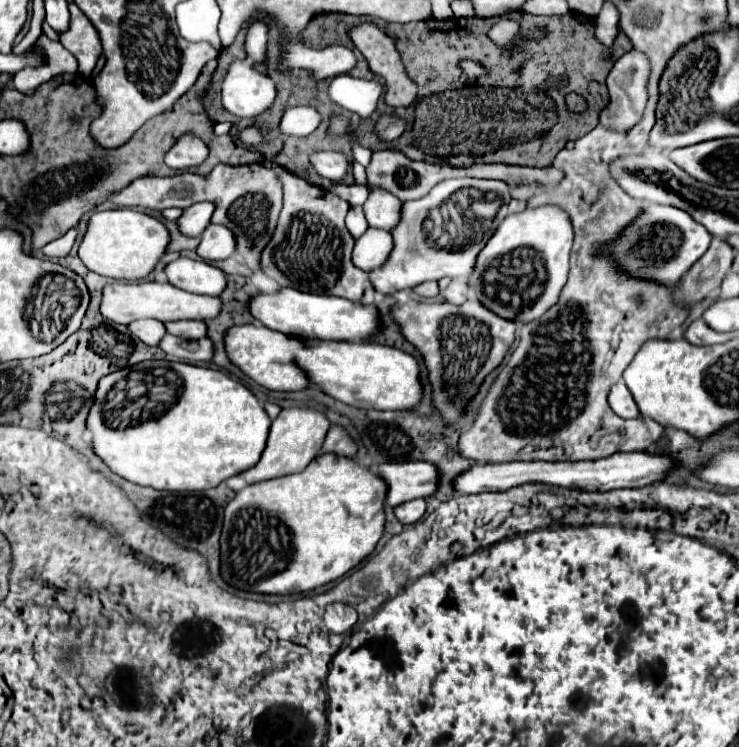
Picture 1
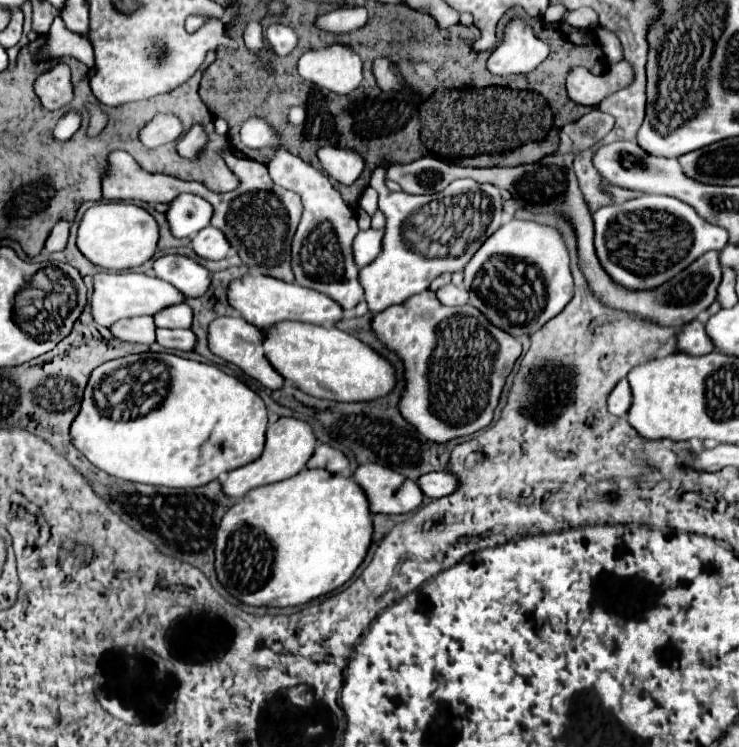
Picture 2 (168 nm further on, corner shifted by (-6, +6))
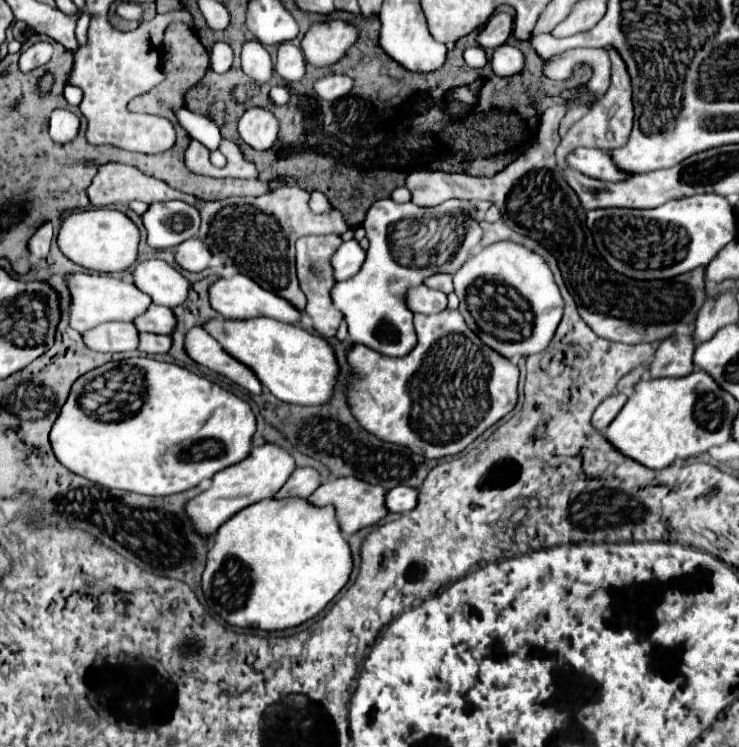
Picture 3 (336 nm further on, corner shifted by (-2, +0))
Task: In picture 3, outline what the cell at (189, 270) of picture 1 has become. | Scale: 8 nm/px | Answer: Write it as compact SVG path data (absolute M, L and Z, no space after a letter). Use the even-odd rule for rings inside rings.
M145 260L133 270L133 284L151 296L155 304L179 306L185 302L189 292L189 282L163 260Z

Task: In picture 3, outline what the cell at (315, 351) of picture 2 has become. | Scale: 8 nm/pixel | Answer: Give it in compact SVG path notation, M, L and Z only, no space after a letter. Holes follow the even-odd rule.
M217 316L201 328L207 330L229 356L251 368L259 382L281 402L299 406L319 406L329 402L339 366L333 348L325 338L309 334L295 324L285 324L265 316L249 320L227 320Z

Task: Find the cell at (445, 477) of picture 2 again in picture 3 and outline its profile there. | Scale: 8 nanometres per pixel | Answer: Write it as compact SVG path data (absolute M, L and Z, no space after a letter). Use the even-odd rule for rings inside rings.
M397 486L397 488L387 490L387 494L385 494L385 508L389 512L403 514L403 512L413 510L415 506L417 506L417 490L415 488Z

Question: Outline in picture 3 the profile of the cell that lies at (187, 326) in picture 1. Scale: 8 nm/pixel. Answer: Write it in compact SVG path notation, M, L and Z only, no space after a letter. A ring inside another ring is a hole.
M151 304L151 306L145 310L145 314L139 314L139 316L133 320L133 324L135 324L135 328L137 328L139 332L169 335L173 332L175 318L173 318L171 308Z

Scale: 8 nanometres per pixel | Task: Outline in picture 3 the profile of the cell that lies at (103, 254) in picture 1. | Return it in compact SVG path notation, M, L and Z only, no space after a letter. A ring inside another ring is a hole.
M89 208L89 210L73 212L61 222L61 230L57 234L57 246L71 262L75 262L87 270L119 272L119 270L127 270L137 260L139 230L119 210Z

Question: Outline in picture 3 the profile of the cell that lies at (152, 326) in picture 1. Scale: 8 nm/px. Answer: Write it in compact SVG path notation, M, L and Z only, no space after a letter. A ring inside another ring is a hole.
M105 322L87 330L83 342L95 352L129 352L137 348L139 332L131 322Z

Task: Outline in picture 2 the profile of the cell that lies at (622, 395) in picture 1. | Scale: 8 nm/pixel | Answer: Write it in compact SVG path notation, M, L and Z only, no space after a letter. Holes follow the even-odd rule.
M623 378L615 388L613 392L609 394L609 412L615 414L615 416L627 416L631 404L633 404L633 392L631 392L631 386L627 382L627 378Z

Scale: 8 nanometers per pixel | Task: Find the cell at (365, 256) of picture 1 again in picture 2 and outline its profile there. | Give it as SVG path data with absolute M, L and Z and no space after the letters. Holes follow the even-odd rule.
M369 228L365 232L359 232L353 240L353 256L359 268L371 264L379 254L381 254L381 240L383 240L383 230Z

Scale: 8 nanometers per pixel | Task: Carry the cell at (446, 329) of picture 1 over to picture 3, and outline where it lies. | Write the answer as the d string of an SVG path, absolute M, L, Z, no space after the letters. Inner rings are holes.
M443 310L439 314L417 314L415 316L417 346L405 358L383 356L367 346L353 346L349 352L349 376L345 382L345 398L351 414L357 418L361 428L369 434L381 438L383 442L393 442L421 454L423 458L445 458L463 452L475 438L479 438L489 426L499 422L517 404L517 382L519 368L507 358L485 346L477 334L473 334L459 310Z

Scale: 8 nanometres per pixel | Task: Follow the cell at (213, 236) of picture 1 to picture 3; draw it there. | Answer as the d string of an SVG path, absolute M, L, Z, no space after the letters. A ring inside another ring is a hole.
M189 238L185 242L181 242L177 246L177 252L175 252L175 262L187 270L187 272L201 272L209 266L209 260L211 260L211 254L209 254L209 248L197 240L197 238Z

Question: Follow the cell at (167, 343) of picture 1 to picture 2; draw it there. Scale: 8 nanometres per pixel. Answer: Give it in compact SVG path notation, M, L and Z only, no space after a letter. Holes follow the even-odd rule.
M157 330L157 344L163 348L175 348L175 350L193 350L197 346L197 336L193 336L193 330Z

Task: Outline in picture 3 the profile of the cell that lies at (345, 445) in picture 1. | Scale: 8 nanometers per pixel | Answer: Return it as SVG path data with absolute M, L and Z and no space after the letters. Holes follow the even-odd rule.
M299 468L289 476L289 482L273 496L281 498L307 498L319 486L319 472L313 468Z

